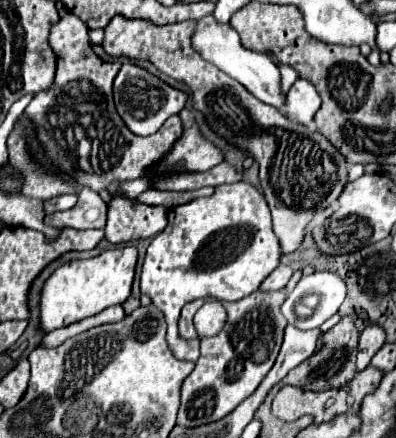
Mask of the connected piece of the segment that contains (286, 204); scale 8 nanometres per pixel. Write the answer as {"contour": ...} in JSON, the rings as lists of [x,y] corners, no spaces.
{"contour":[[[114,16],[106,28],[102,48],[114,58],[150,60],[160,72],[192,88],[194,108],[206,116],[208,124],[232,144],[248,150],[260,164],[260,186],[272,210],[274,234],[280,238],[282,252],[292,254],[302,246],[306,226],[314,218],[314,212],[332,206],[342,194],[348,182],[346,160],[320,132],[288,120],[280,110],[262,104],[240,82],[206,62],[192,46],[194,30],[194,20],[152,26],[146,20],[138,22]]]}

